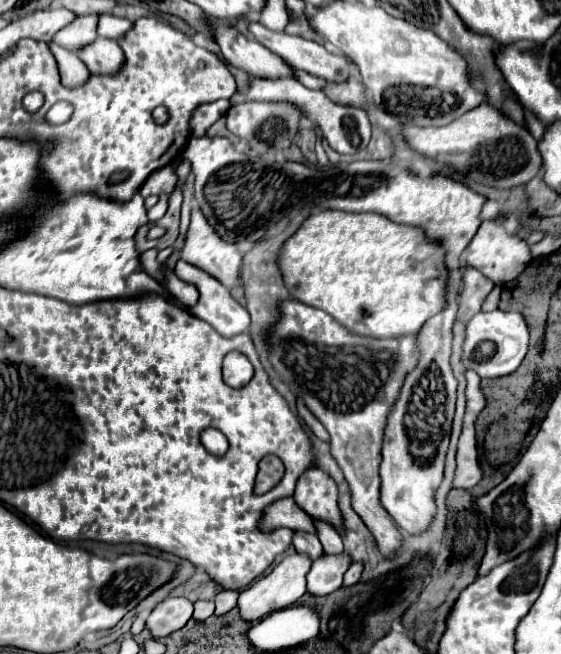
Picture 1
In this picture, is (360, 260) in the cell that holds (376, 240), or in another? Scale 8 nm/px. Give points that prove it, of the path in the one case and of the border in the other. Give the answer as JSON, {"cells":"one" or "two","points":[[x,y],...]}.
{"cells":"one","points":[[367,251]]}

